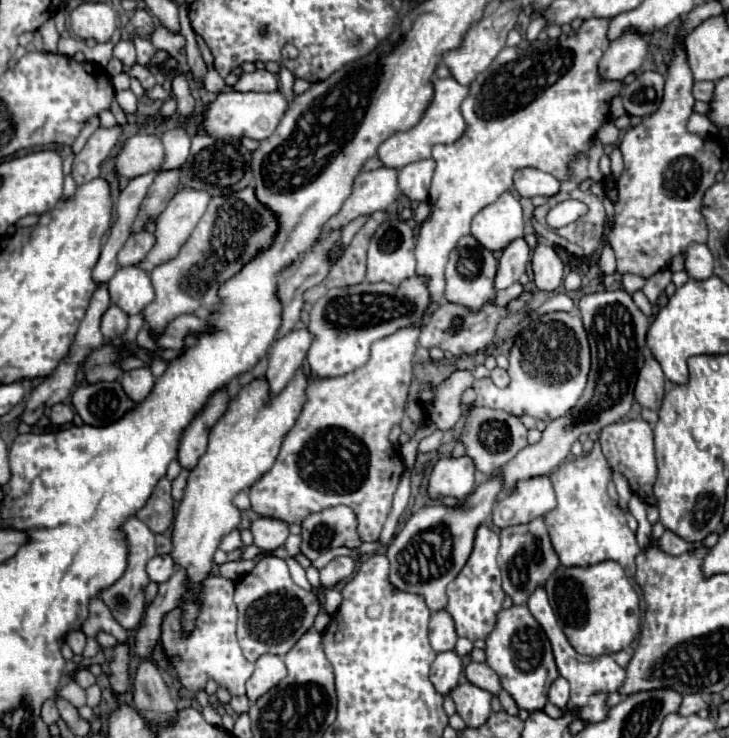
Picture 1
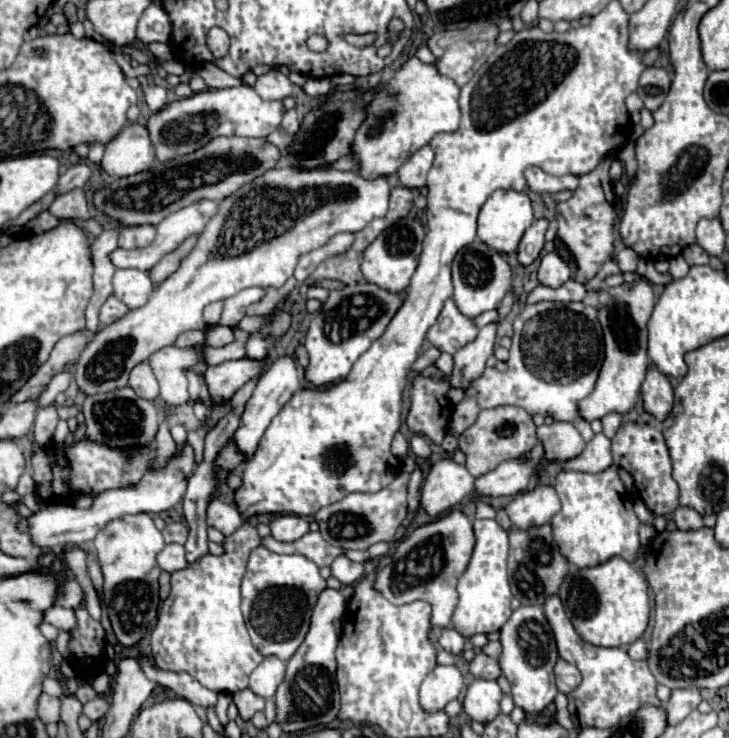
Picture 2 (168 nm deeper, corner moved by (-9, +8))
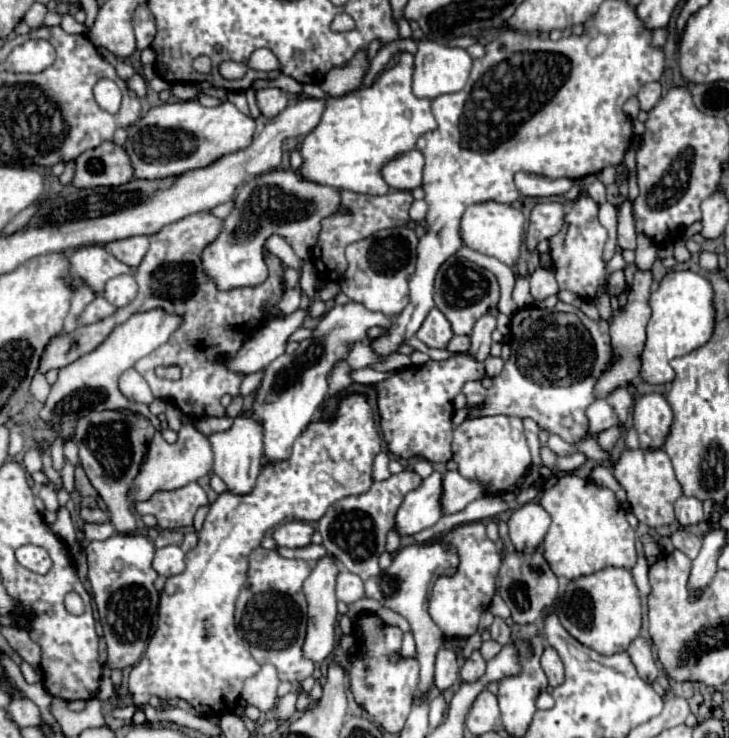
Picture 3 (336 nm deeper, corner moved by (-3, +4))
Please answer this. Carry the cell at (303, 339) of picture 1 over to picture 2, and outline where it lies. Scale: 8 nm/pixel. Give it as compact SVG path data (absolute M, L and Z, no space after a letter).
M280 356L276 358L268 370L262 372L262 376L258 378L258 384L252 392L252 398L248 400L248 406L244 406L244 414L240 418L240 426L234 432L232 438L236 438L236 446L240 446L240 450L244 450L244 454L248 454L248 458L252 458L252 454L256 452L256 446L260 442L260 438L264 436L266 428L270 426L272 418L280 412L280 406L284 406L284 402L288 402L288 398L292 398L292 394L302 386L300 382L300 374L296 370L296 360L290 356Z

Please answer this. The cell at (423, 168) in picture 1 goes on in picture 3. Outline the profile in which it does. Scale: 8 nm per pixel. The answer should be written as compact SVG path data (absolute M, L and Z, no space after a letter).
M410 150L402 158L388 162L382 170L382 176L388 182L388 186L396 190L414 190L422 184L422 168L424 168L422 152Z

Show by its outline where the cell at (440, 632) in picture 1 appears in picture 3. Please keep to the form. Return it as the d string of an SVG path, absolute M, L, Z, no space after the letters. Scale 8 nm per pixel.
M440 648L436 654L436 674L434 674L434 684L440 690L448 690L456 680L458 680L458 656L448 650Z

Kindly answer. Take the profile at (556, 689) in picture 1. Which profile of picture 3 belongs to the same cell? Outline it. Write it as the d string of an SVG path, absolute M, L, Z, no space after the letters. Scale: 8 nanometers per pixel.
M546 646L544 654L542 654L542 670L546 672L552 688L556 688L564 682L564 664L552 646Z

